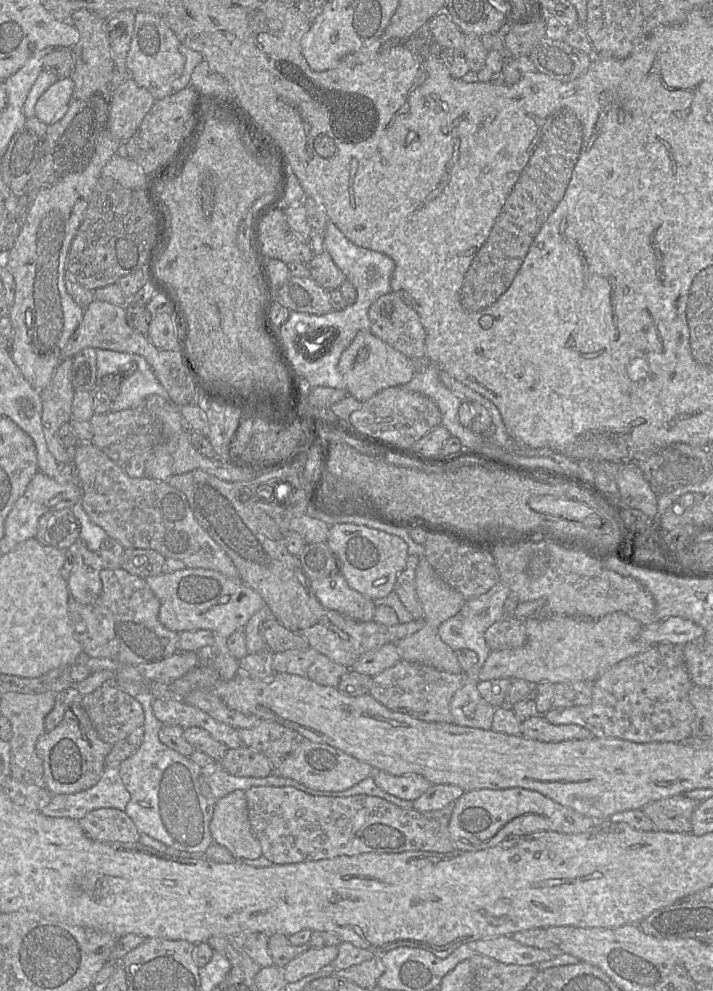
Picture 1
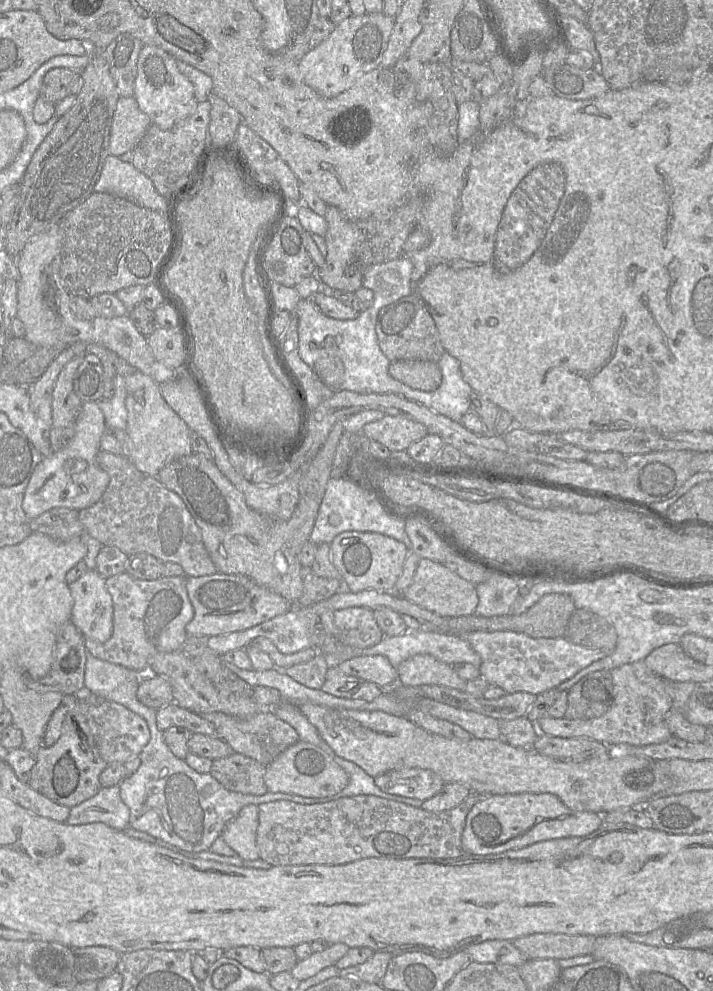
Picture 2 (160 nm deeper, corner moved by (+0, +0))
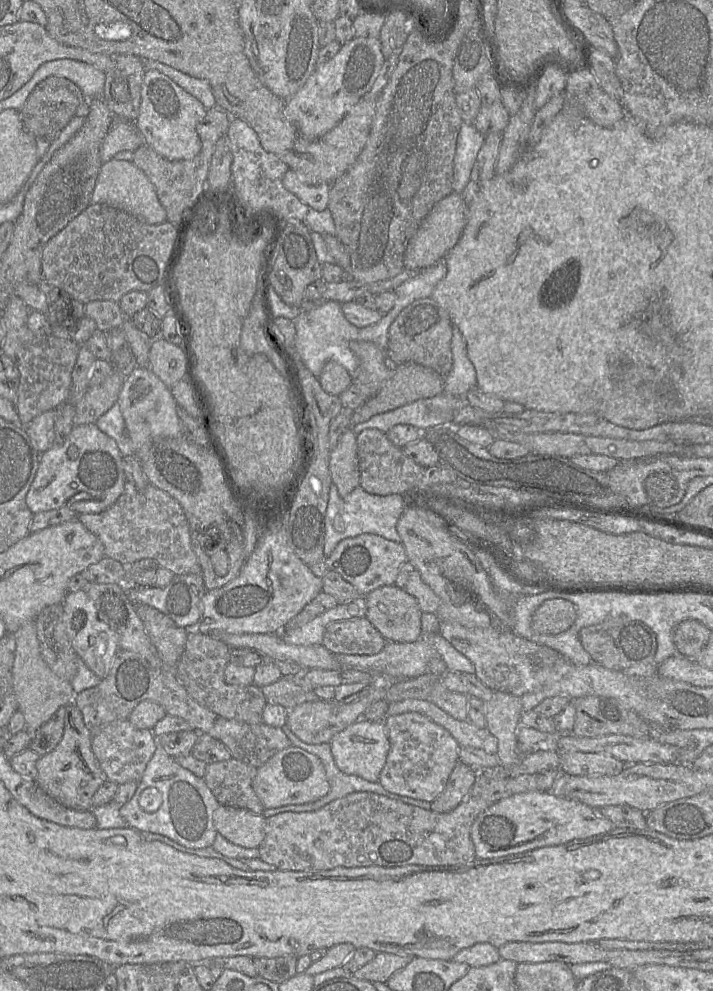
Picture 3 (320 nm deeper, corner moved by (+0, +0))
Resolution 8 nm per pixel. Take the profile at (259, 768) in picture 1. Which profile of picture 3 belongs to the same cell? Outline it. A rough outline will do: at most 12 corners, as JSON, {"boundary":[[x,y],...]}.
{"boundary":[[231,758],[203,779],[221,806],[263,815],[256,767]]}

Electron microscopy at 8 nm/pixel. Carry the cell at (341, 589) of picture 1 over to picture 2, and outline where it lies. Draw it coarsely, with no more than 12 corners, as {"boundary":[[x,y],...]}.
{"boundary":[[366,607],[325,611],[324,632],[342,645],[374,646],[385,636]]}

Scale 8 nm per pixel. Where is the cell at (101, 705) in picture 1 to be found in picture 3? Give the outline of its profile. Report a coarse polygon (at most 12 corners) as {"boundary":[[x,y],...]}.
{"boundary":[[115,721],[92,737],[108,781],[141,780],[152,730]]}

